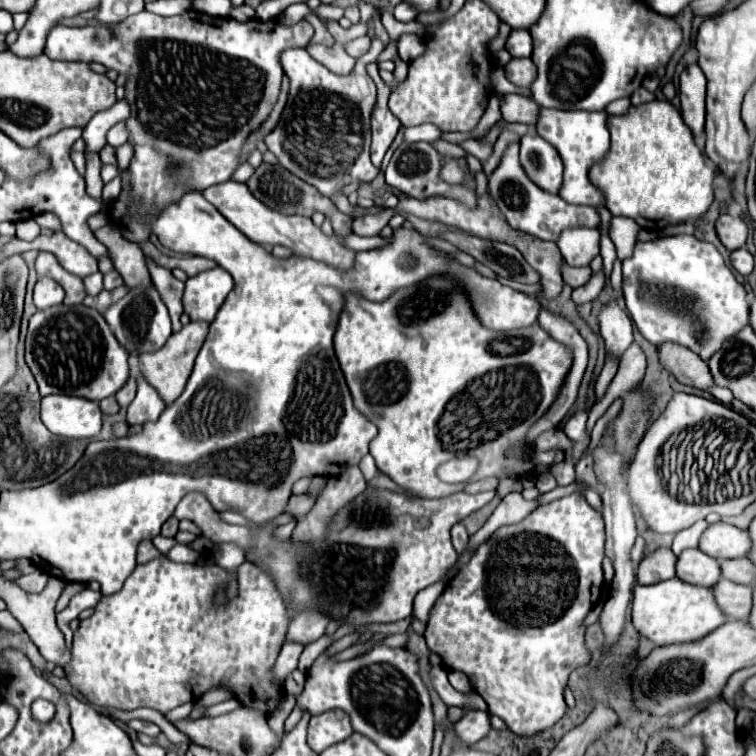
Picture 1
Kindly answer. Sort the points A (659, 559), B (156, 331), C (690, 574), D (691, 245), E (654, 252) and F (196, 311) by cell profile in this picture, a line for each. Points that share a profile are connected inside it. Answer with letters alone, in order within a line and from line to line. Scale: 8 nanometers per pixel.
A
B
C
D E
F

